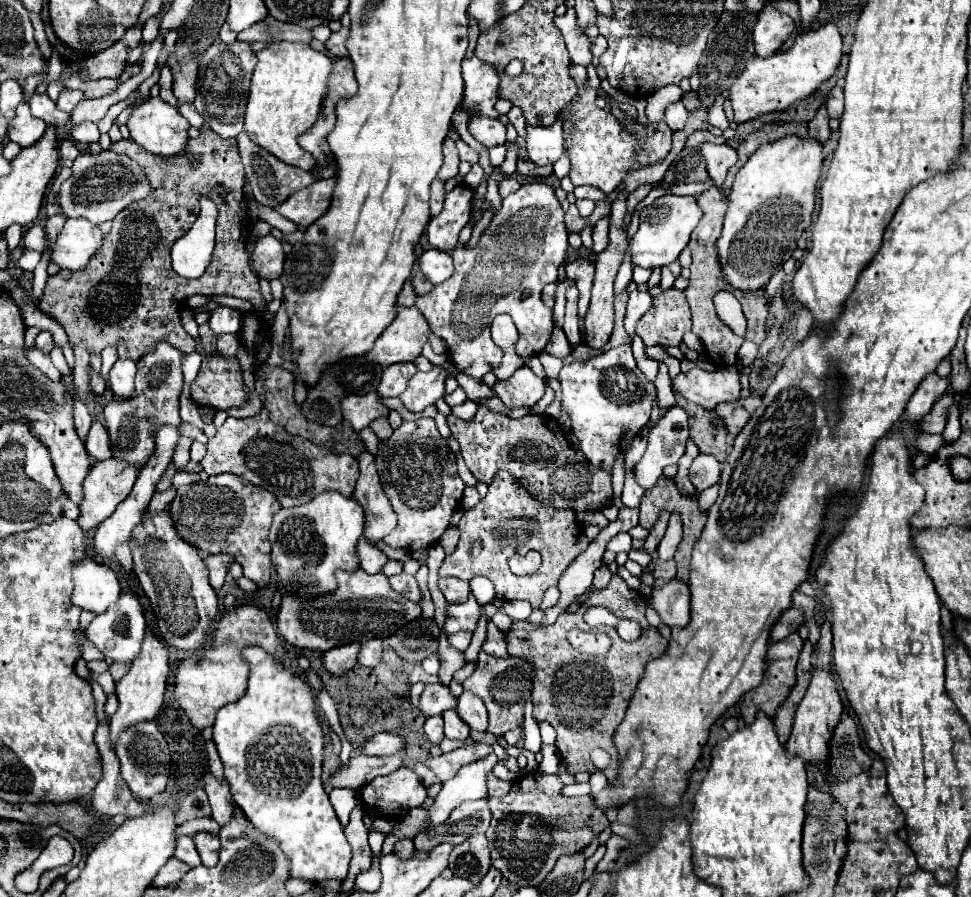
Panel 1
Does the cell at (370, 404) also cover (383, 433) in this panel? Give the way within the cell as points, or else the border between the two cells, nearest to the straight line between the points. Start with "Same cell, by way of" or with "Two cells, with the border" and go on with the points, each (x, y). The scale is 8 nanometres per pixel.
Two cells, with the border (369, 427), (369, 424), (371, 424), (373, 420), (376, 420), (381, 416), (388, 417)

